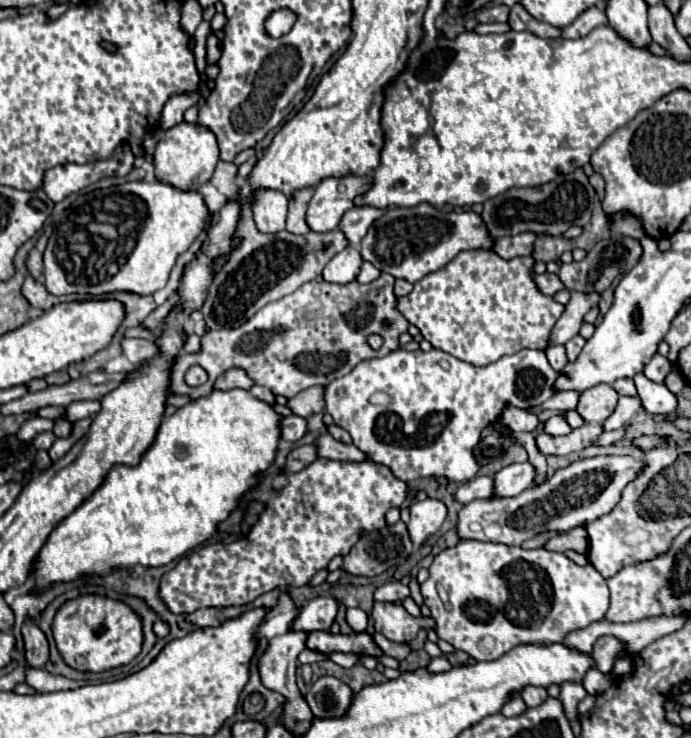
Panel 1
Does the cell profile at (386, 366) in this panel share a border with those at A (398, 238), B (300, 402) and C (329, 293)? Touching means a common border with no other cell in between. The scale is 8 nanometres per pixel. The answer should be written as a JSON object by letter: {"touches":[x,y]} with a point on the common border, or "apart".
{"A":"apart","B":{"touches":[323,398]},"C":{"touches":[361,362]}}

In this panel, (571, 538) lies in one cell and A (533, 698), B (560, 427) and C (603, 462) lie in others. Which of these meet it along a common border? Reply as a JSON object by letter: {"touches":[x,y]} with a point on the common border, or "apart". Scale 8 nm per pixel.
{"A":"apart","B":"apart","C":{"touches":[572,529]}}

